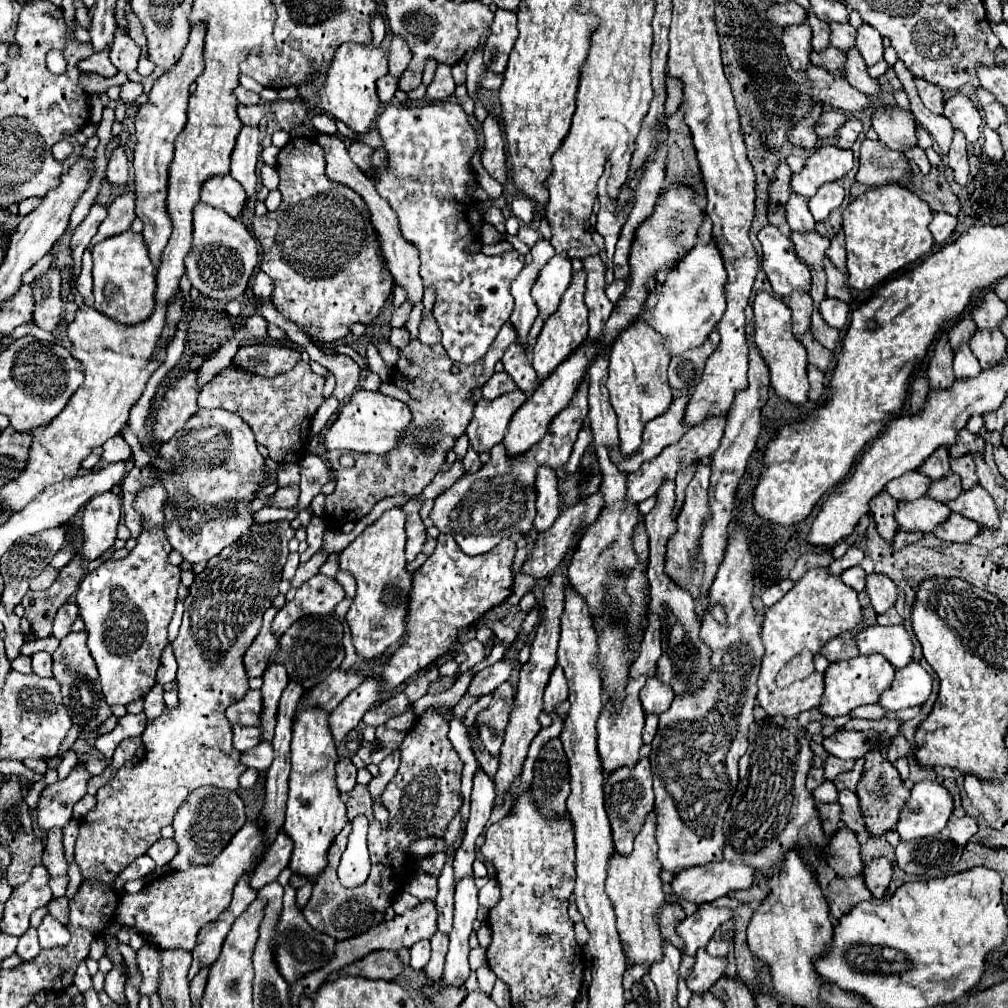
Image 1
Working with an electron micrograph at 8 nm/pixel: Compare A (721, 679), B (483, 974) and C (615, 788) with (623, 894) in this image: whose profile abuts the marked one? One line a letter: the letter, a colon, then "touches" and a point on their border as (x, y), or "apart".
A: touches (656, 839)
B: apart
C: touches (636, 835)

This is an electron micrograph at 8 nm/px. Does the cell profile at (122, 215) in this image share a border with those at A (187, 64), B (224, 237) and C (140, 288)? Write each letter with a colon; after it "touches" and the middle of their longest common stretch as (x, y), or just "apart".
A: touches (134, 202)
B: apart
C: touches (108, 236)

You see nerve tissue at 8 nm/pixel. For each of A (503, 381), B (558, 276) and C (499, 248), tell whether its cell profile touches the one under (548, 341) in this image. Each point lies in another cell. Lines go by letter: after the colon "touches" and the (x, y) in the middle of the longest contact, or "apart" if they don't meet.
A: apart
B: touches (561, 297)
C: apart

